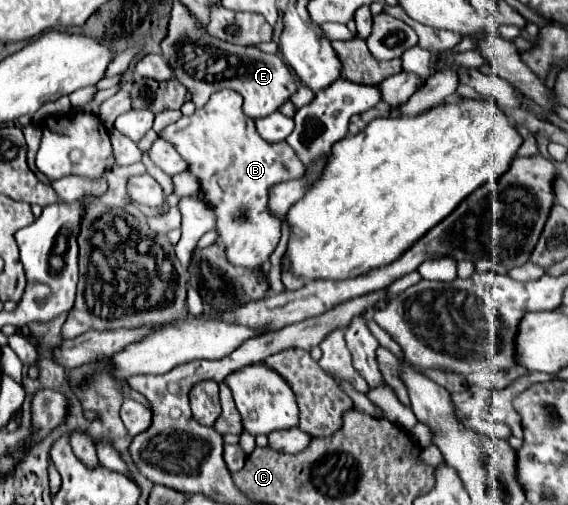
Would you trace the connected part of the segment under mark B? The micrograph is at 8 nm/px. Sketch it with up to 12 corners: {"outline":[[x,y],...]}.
{"outline":[[240,93],[166,127],[216,211],[228,261],[264,265],[280,239],[268,189],[302,175],[264,141]]}

